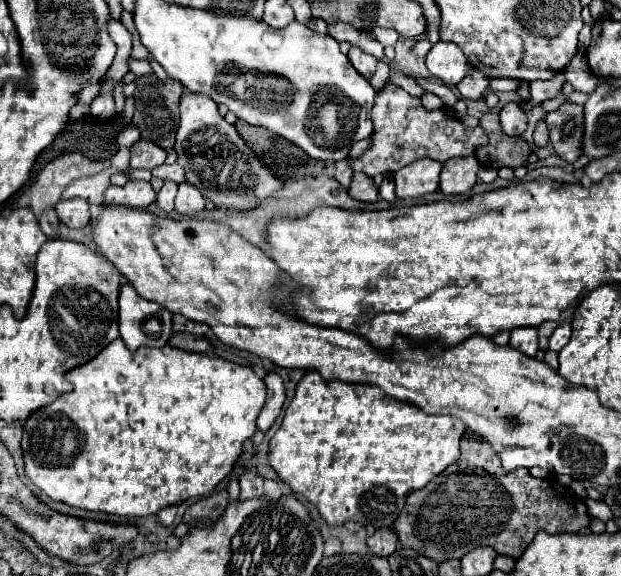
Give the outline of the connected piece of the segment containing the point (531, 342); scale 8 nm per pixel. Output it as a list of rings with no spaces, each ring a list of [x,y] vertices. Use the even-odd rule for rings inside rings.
[[[515,328],[513,332],[511,332],[511,342],[509,342],[509,346],[513,346],[513,348],[517,348],[517,350],[521,350],[523,354],[527,354],[527,356],[531,356],[531,358],[535,358],[535,354],[537,354],[537,330],[535,328]]]

